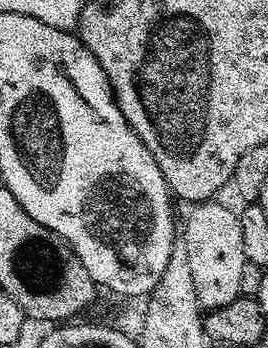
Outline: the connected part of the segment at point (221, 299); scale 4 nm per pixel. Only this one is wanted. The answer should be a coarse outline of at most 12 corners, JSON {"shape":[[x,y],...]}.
{"shape":[[198,202],[181,225],[203,309],[242,295],[238,212]]}

